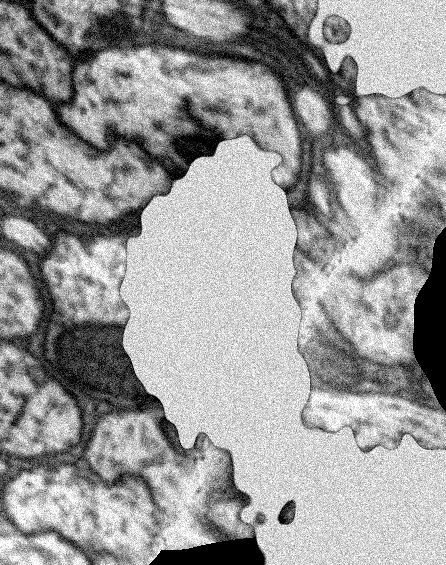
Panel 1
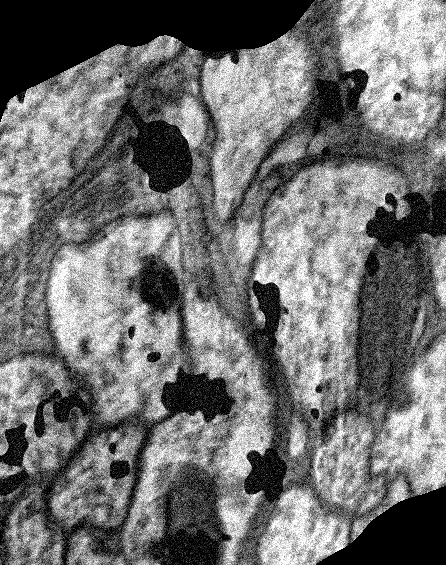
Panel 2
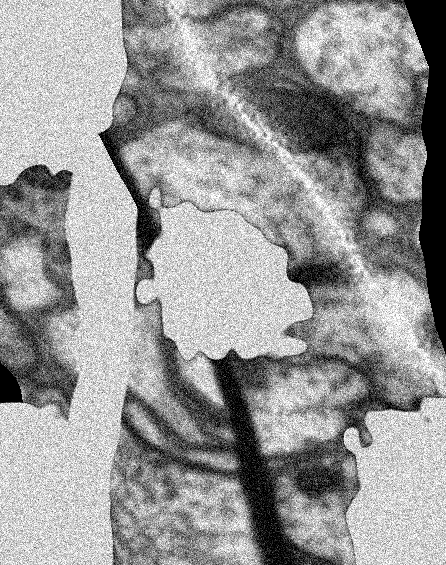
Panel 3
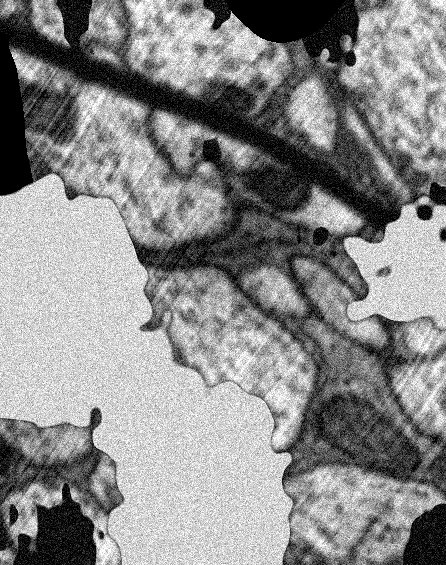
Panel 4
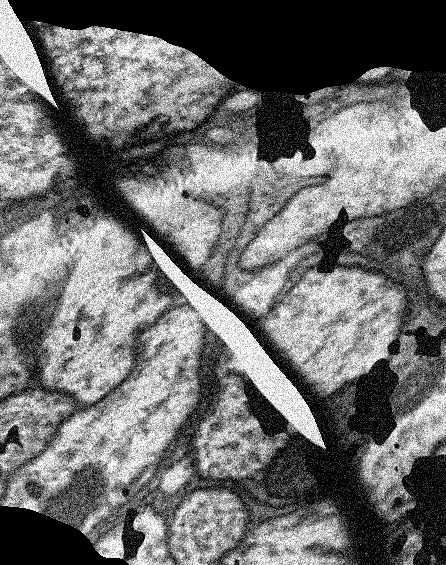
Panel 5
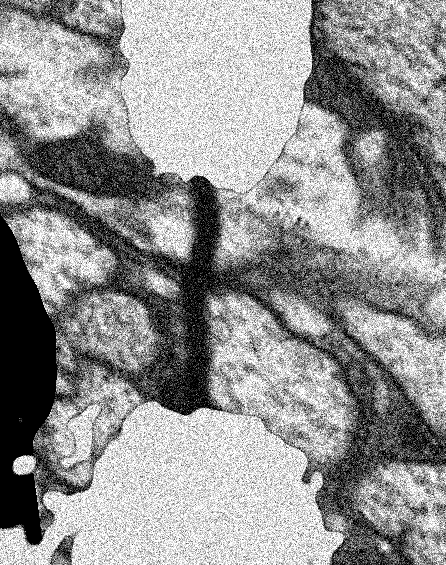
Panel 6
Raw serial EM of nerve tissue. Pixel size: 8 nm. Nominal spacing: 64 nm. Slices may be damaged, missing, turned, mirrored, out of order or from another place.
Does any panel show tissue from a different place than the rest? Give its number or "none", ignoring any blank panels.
none

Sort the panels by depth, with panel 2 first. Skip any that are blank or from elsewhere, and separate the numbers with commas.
2, 6, 5, 1, 4, 3

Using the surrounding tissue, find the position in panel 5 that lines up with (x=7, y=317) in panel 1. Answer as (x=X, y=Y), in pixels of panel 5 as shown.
(x=221, y=534)

